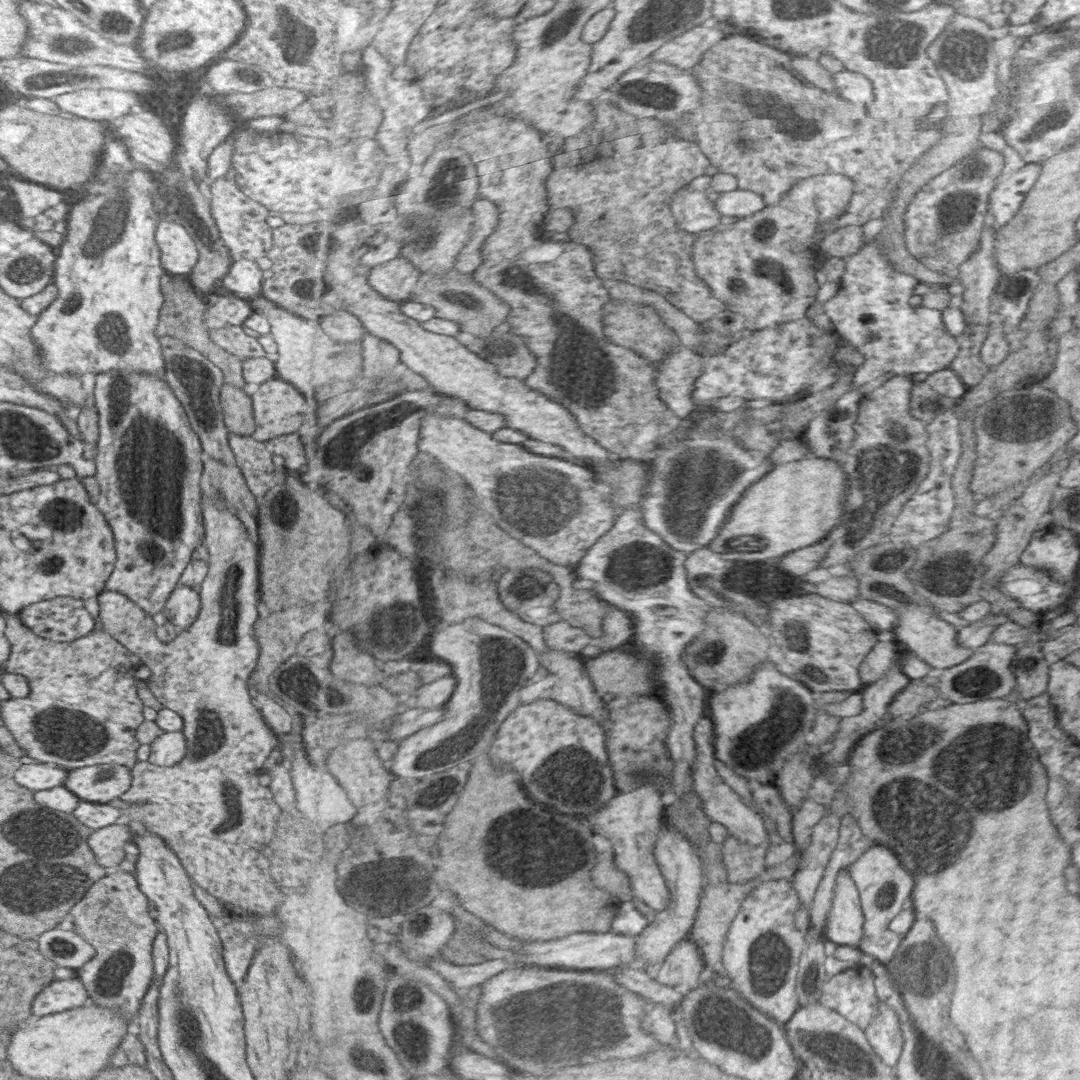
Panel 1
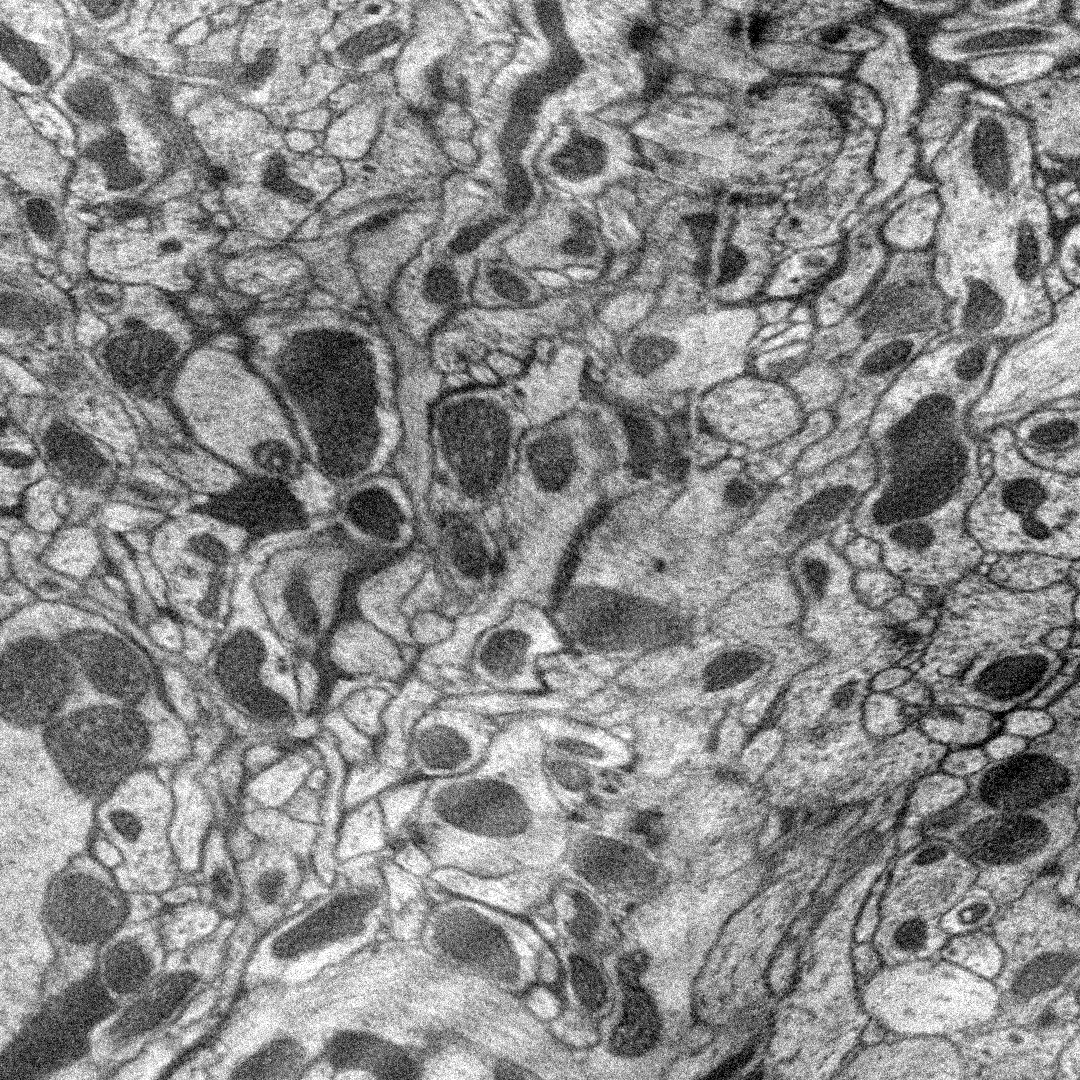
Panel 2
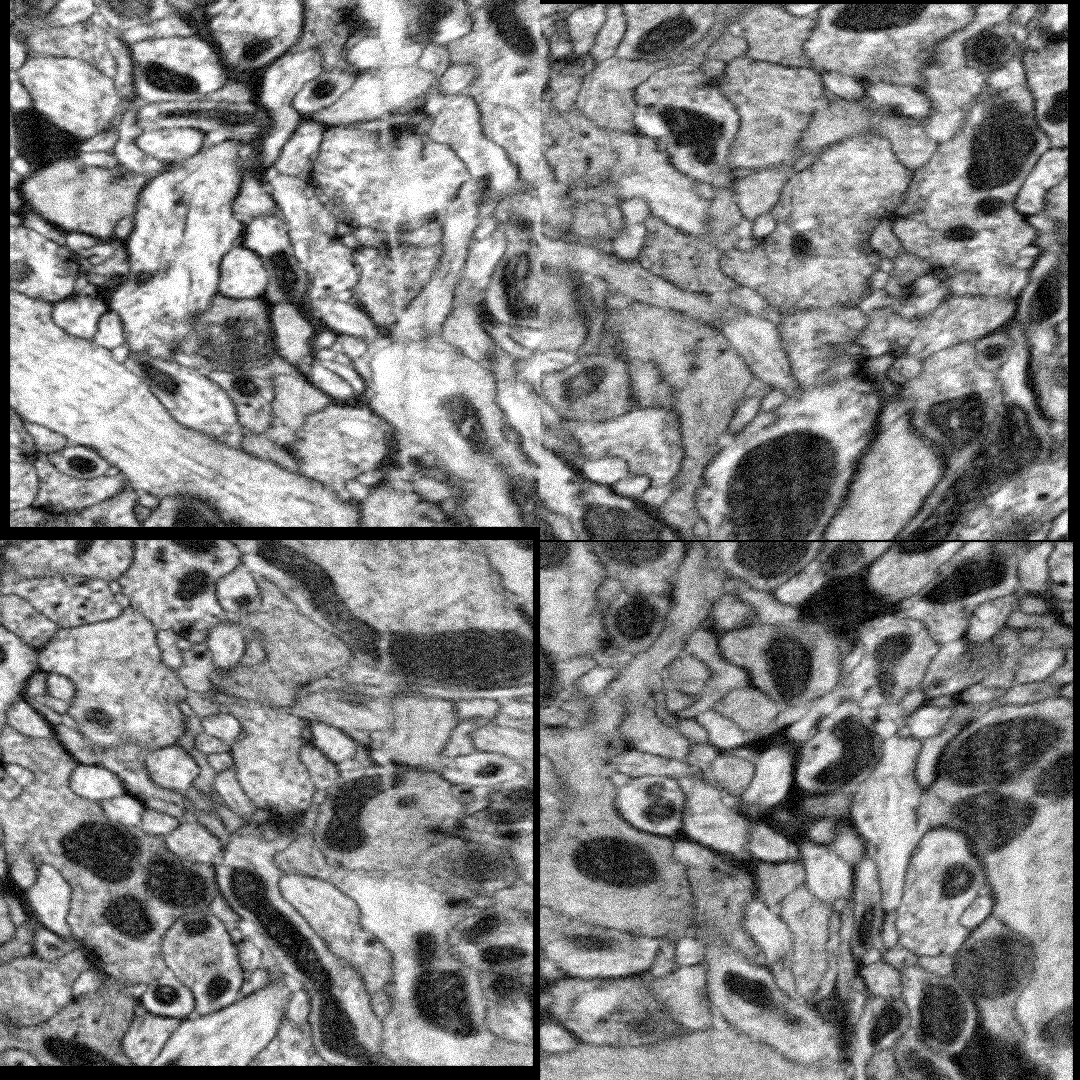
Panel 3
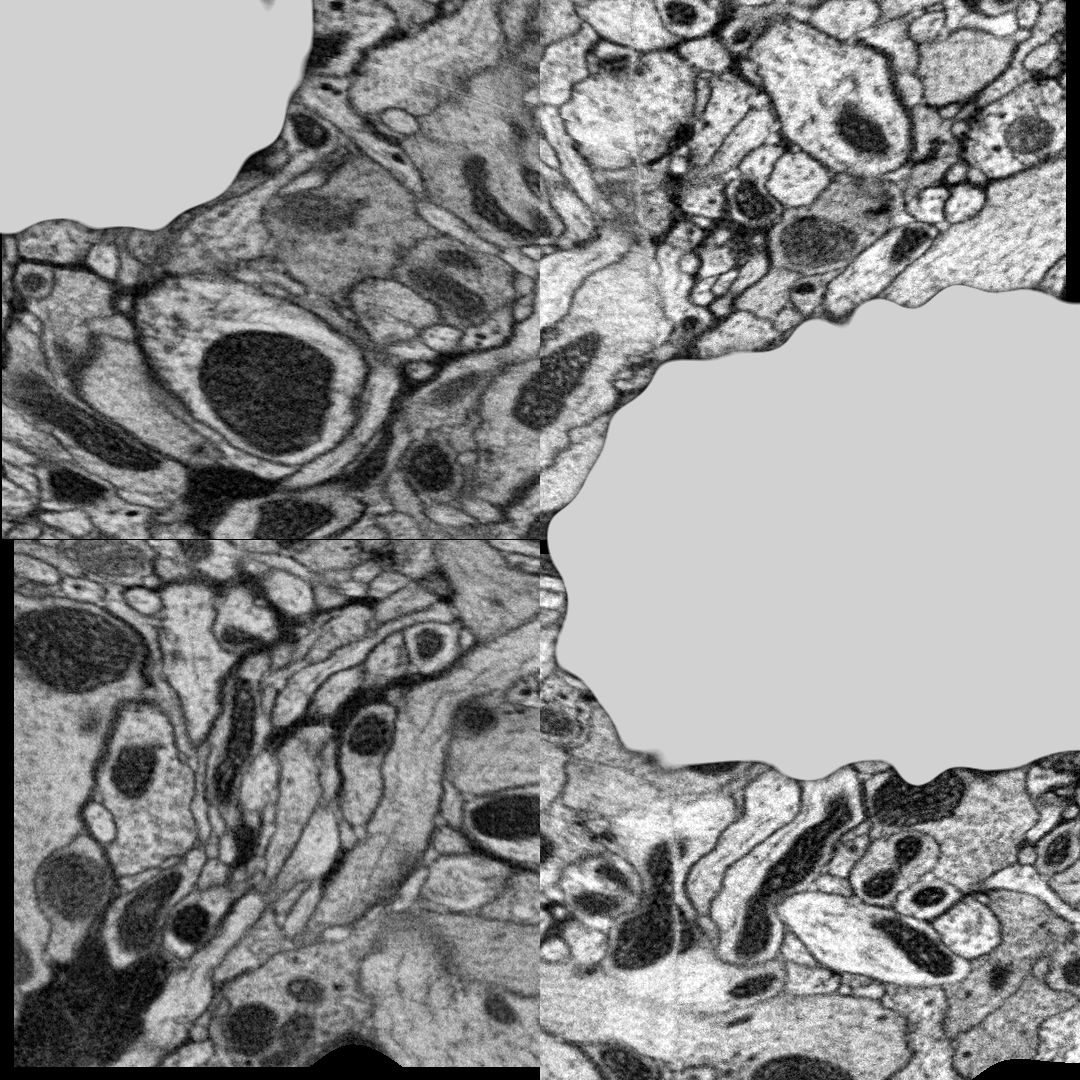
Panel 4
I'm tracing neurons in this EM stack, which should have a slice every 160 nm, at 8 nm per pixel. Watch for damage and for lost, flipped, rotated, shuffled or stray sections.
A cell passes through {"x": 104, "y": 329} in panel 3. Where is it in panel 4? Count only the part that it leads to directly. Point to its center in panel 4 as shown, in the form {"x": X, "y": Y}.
{"x": 927, "y": 206}

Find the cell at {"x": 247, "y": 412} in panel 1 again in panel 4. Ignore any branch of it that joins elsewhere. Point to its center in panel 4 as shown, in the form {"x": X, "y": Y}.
{"x": 765, "y": 300}

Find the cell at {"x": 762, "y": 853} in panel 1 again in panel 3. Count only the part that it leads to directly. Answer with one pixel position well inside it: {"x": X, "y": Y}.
{"x": 776, "y": 881}

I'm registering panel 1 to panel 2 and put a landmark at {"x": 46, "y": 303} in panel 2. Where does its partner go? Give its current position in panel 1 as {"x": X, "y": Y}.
{"x": 993, "y": 405}

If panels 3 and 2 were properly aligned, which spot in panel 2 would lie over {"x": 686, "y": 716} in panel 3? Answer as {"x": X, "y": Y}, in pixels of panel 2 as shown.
{"x": 412, "y": 647}

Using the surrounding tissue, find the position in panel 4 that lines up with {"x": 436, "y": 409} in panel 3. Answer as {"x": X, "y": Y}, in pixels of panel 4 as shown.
{"x": 626, "y": 320}

